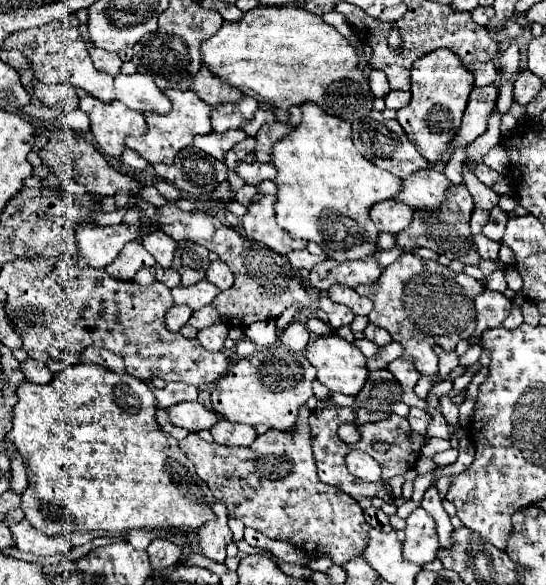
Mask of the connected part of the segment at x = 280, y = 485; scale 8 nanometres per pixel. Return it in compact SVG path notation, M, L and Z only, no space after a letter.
M302 405L292 431L270 429L258 435L252 447L206 443L198 435L188 435L178 445L194 463L196 475L210 487L214 497L226 503L230 517L240 519L246 527L270 539L292 543L314 559L330 557L336 565L342 565L362 553L370 525L350 495L318 479L308 417L310 409Z

